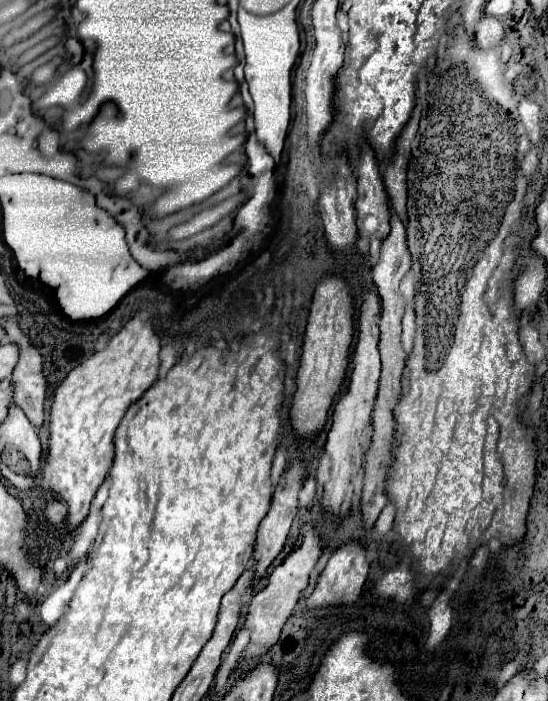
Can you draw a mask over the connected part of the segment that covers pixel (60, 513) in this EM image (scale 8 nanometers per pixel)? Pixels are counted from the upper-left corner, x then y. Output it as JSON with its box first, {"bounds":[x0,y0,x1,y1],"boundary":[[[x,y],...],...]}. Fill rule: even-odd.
{"bounds":[45,500,67,526],"boundary":[[[59,500],[45,502],[45,518],[51,526],[61,526],[65,520],[65,514],[67,514],[67,508],[63,502],[59,502]]]}

